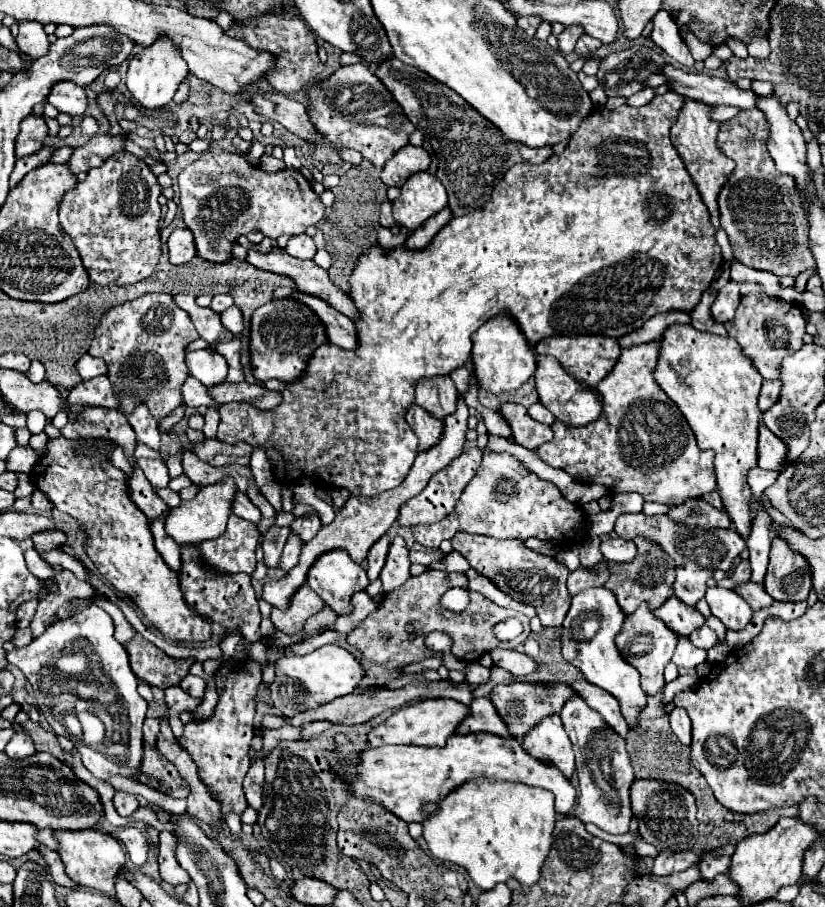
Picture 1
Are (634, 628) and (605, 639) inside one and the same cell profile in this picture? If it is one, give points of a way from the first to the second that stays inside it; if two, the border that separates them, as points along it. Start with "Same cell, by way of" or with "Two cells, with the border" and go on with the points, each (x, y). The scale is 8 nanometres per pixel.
Two cells, with the border (626, 615), (623, 629), (616, 637), (617, 648), (621, 651), (623, 658), (638, 670), (641, 688), (648, 695)

